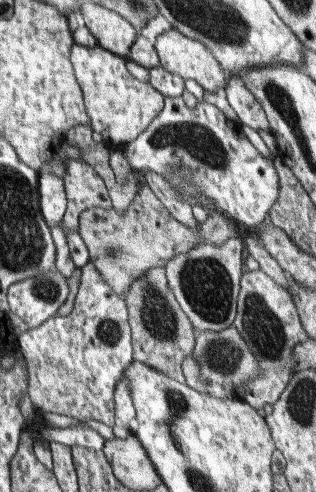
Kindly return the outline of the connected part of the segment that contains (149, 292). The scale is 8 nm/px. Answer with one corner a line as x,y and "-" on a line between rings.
165,268
148,270
142,278
134,280
134,284
125,294
125,301
129,309
129,322
132,325
133,358
184,383
182,363
193,352
196,336
190,319
168,286

